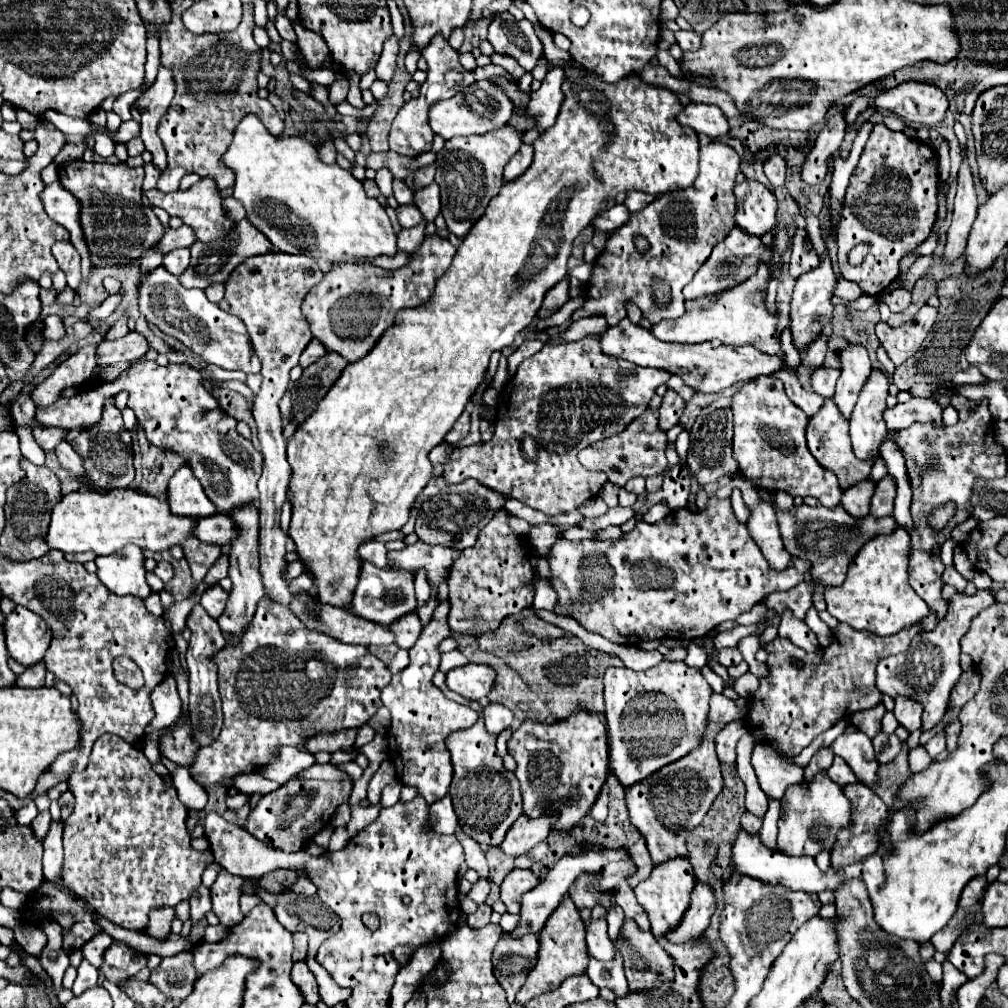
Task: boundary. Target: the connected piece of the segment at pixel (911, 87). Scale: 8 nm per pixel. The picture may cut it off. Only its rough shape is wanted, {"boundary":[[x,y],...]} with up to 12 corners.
{"boundary":[[902,83],[874,99],[908,123],[936,125],[948,109],[936,85]]}

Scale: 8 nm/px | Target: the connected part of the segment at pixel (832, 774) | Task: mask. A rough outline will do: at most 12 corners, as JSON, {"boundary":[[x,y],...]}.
{"boundary":[[834,757],[828,777],[846,787],[848,783],[858,783],[852,769],[844,759]]}

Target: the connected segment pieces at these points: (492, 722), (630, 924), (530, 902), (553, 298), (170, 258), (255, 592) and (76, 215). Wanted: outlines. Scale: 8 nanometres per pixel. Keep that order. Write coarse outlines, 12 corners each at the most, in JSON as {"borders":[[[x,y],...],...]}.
{"borders":[[[500,703],[484,707],[486,731],[494,735],[514,721],[512,711]],[[634,919],[616,947],[632,991],[674,979],[670,955]],[[626,849],[564,855],[522,897],[514,937],[540,933],[582,873],[628,861]],[[566,275],[546,293],[540,319],[570,299],[570,277]],[[174,249],[164,255],[164,265],[178,277],[190,261],[188,249]],[[259,511],[230,513],[240,535],[230,551],[230,591],[218,625],[238,643],[264,597]],[[44,187],[44,211],[68,229],[82,257],[82,279],[92,271],[88,245],[80,231],[80,201],[60,187]]]}

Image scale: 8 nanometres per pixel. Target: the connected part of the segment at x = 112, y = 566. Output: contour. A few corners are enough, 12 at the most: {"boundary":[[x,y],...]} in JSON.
{"boundary":[[136,545],[96,557],[116,595],[146,599],[144,553]]}

